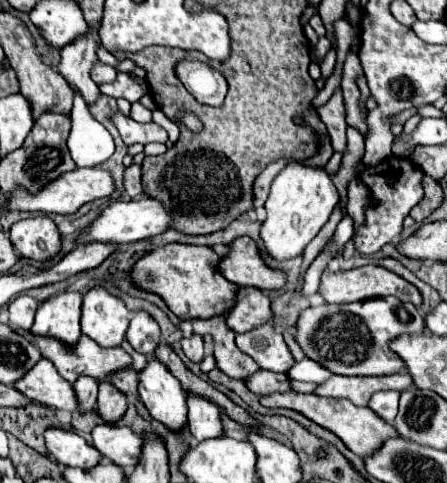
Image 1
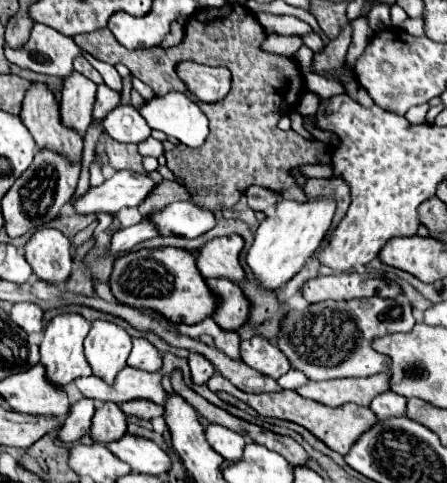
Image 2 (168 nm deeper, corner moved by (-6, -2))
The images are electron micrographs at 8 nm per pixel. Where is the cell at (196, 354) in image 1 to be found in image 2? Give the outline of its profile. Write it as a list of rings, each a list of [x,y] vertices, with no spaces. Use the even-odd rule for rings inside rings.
[[[190,353],[188,355],[188,365],[190,365],[192,381],[196,385],[204,385],[214,375],[214,365],[206,363],[206,359],[202,355],[198,355],[198,353]]]

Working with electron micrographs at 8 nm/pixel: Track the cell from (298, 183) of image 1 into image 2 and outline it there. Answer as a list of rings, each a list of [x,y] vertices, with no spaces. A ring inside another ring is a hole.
[[[318,197],[316,201],[296,203],[296,201],[280,201],[276,205],[276,213],[260,223],[254,233],[254,243],[246,253],[246,263],[258,279],[258,287],[266,291],[276,291],[286,285],[312,257],[324,239],[328,227],[332,225],[336,203],[326,197]]]

